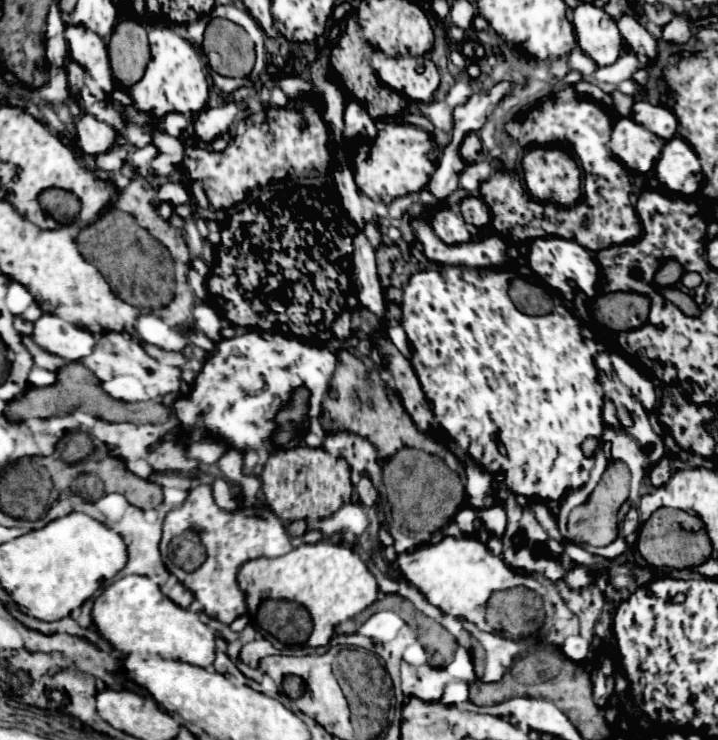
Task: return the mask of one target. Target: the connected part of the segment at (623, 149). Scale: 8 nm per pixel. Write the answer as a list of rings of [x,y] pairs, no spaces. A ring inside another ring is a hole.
[[[622,117],[612,129],[608,149],[628,169],[648,173],[656,165],[664,143],[666,141],[654,137],[654,133],[650,133],[646,127],[630,121],[630,117]]]

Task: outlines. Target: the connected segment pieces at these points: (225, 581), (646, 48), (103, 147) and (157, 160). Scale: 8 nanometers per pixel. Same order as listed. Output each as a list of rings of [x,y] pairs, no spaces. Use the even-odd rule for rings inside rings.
[[[196,485],[190,489],[188,499],[184,505],[172,509],[166,519],[164,519],[164,535],[160,549],[162,553],[166,551],[166,545],[170,543],[172,535],[180,535],[182,531],[192,529],[194,533],[202,531],[202,543],[206,545],[206,561],[198,567],[198,571],[186,573],[178,567],[168,569],[178,577],[182,585],[186,585],[196,601],[202,605],[204,613],[212,619],[218,619],[226,625],[230,625],[236,617],[246,615],[246,597],[238,587],[238,571],[240,567],[258,557],[282,557],[288,551],[292,551],[288,531],[284,527],[284,521],[278,519],[266,505],[254,505],[254,507],[240,507],[238,511],[224,511],[216,505],[212,497],[212,487],[210,485]]]
[[[632,9],[622,13],[618,19],[618,29],[642,65],[648,65],[652,59],[656,59],[656,39],[640,25]]]
[[[82,113],[80,117],[76,117],[74,125],[76,125],[74,143],[80,151],[90,155],[100,155],[114,145],[116,131],[104,121],[98,121],[96,117],[92,117],[90,113]]]
[[[158,153],[156,157],[154,157],[154,161],[152,161],[152,171],[156,173],[156,175],[162,175],[162,177],[168,177],[172,171],[174,171],[174,163],[172,163],[172,159],[170,159],[170,155],[164,155],[164,153]]]

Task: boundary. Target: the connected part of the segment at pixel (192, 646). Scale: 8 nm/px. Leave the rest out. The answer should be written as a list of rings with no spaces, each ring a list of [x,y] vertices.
[[[122,577],[106,587],[94,601],[92,619],[102,637],[126,655],[158,655],[162,659],[184,661],[196,667],[210,667],[214,663],[216,637],[210,627],[188,609],[172,603],[148,577]]]

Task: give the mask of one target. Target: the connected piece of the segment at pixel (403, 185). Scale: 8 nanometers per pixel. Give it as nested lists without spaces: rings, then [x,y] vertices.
[[[386,122],[383,130],[392,135],[386,143],[380,143],[376,155],[368,155],[368,159],[356,167],[356,185],[372,201],[392,203],[396,197],[418,193],[428,185],[436,165],[432,155],[434,141],[428,131],[408,123]]]

